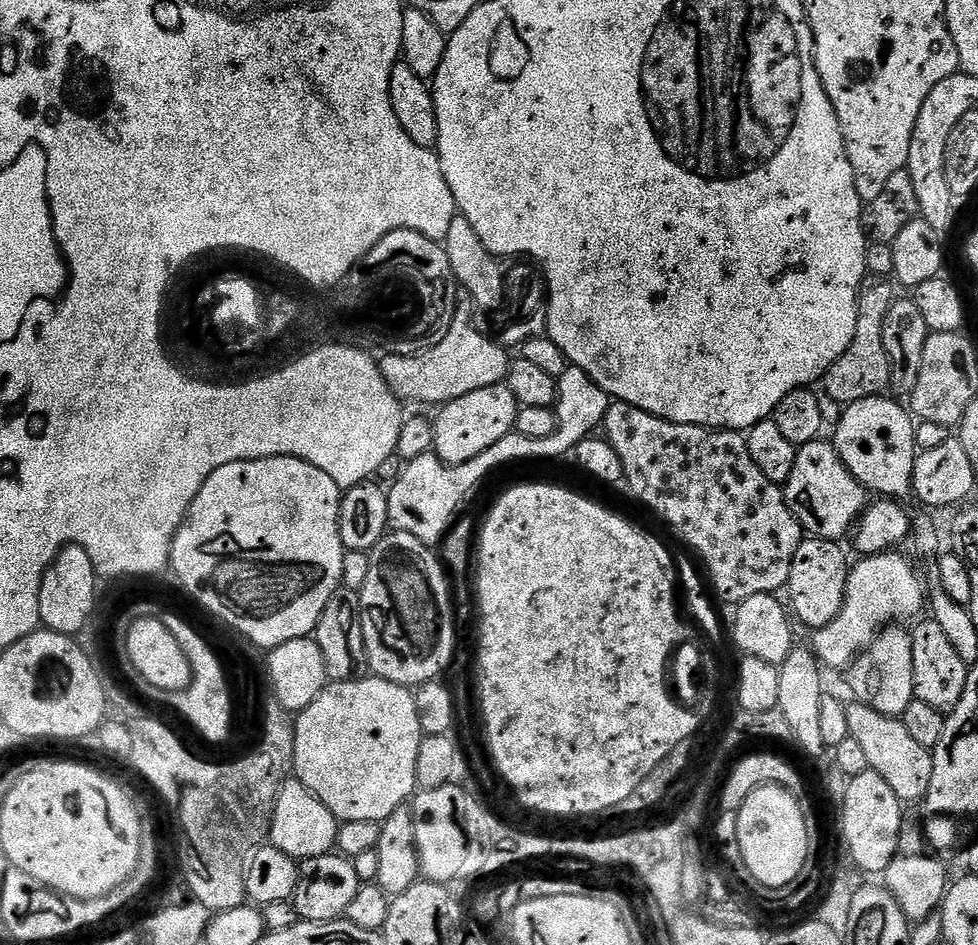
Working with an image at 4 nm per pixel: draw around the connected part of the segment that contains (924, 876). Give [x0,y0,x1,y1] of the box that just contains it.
[882,819,950,922]

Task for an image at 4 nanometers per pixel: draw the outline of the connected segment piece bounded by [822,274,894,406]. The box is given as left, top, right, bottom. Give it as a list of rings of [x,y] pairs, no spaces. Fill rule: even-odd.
[[[869,274],[864,277],[858,294],[858,330],[854,330],[854,342],[850,342],[846,354],[842,354],[842,358],[838,358],[834,366],[830,366],[822,381],[823,395],[841,406],[871,396],[879,396],[890,385],[890,358],[886,354],[886,342],[882,342],[882,326],[886,326],[886,310],[890,310],[894,299],[893,285],[888,283],[883,276]]]

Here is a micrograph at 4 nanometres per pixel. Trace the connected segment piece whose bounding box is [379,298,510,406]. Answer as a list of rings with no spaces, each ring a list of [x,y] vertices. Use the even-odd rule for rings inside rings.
[[[468,298],[457,303],[450,330],[438,346],[412,356],[385,356],[385,360],[379,361],[380,369],[401,401],[413,400],[416,404],[435,406],[449,404],[454,398],[474,394],[474,390],[482,390],[486,386],[505,383],[510,363],[509,353],[478,327],[471,299]]]

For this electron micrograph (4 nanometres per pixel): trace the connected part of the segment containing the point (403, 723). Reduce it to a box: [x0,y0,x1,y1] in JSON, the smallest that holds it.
[294,678,422,822]

